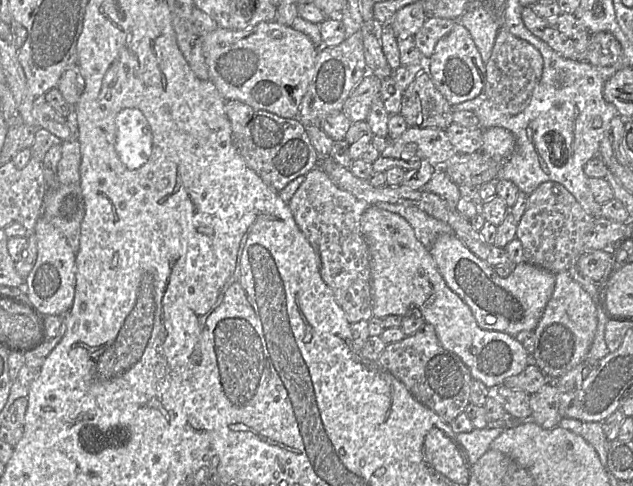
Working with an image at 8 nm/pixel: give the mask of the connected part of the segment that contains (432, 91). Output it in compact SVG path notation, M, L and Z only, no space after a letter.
M422 71L403 91L400 115L409 127L445 130L453 124L453 107L434 86L428 72Z

